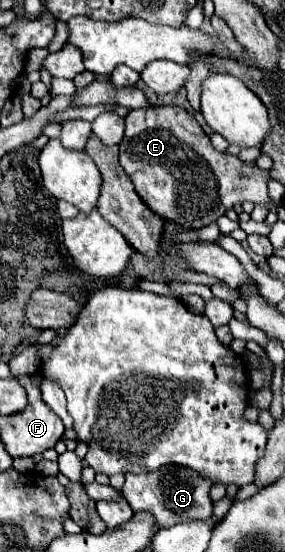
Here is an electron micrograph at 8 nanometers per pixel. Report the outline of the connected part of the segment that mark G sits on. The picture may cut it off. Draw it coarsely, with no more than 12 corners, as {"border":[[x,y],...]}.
{"border":[[189,467],[127,473],[121,491],[155,527],[207,519],[211,485]]}

